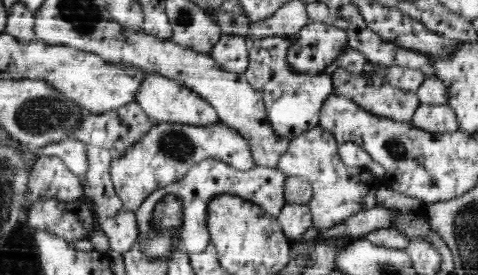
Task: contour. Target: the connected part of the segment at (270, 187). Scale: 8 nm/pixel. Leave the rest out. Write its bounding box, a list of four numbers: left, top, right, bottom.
[135,158,287,226]

